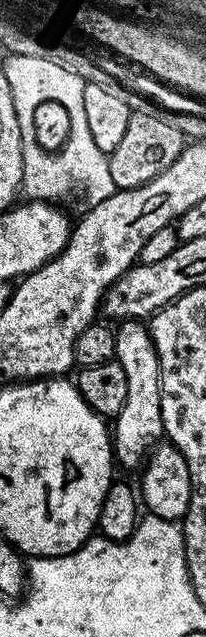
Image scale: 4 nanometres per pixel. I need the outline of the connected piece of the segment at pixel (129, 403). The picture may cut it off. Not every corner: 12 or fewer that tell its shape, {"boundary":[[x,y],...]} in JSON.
{"boundary":[[147,323],[116,330],[128,396],[112,422],[114,460],[143,469],[163,441],[160,364]]}

